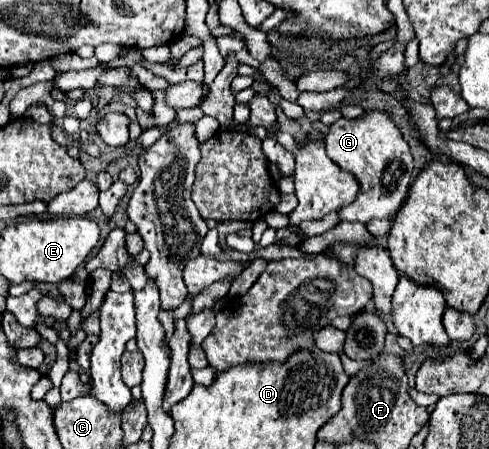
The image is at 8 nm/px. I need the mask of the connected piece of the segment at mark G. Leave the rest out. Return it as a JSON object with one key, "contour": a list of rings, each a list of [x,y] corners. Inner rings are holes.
{"contour":[[[372,111],[358,119],[338,119],[326,135],[326,153],[342,171],[354,175],[360,185],[356,201],[338,209],[342,221],[370,223],[372,219],[390,219],[402,207],[414,165],[408,143],[388,115]]]}

